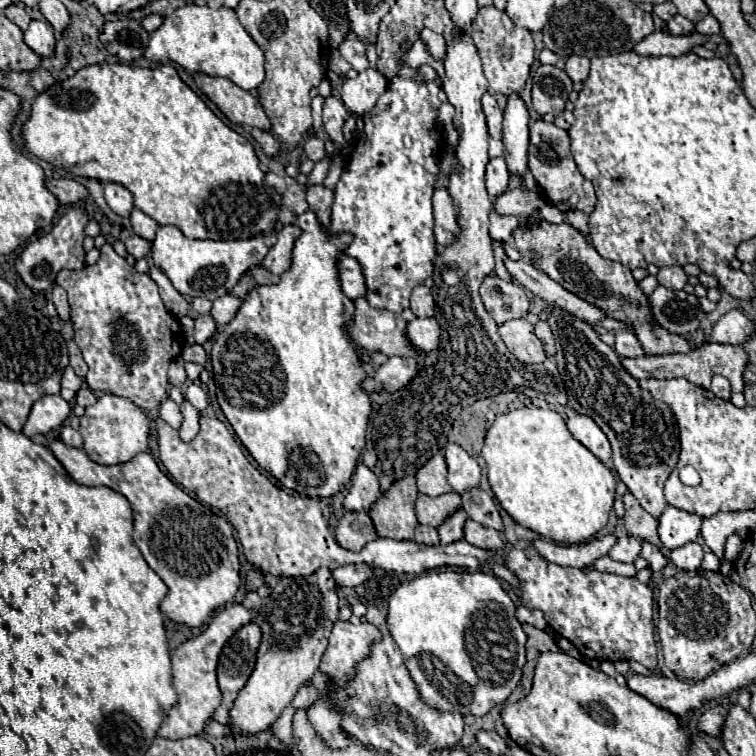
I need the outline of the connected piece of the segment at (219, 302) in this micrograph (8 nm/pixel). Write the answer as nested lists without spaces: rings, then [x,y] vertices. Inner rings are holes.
[[[224,295],[224,297],[218,297],[214,303],[212,303],[212,319],[218,323],[218,325],[226,325],[234,315],[236,311],[240,309],[240,303],[242,299],[234,297],[234,295]]]

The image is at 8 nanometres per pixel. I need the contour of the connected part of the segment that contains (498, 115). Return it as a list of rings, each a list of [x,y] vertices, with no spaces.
[[[486,93],[482,97],[482,109],[484,109],[484,115],[486,115],[490,137],[502,139],[502,109],[498,107],[496,99],[490,93]]]

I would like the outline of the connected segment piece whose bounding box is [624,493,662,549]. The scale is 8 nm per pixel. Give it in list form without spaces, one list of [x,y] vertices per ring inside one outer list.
[[[632,493],[624,495],[624,507],[626,507],[626,517],[624,517],[626,529],[634,537],[642,537],[644,541],[650,541],[652,545],[662,549],[662,541],[658,537],[658,521],[640,507],[640,503]]]

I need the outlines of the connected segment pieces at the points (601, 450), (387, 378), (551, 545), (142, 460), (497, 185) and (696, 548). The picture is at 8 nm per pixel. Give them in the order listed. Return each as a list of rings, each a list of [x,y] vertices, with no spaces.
[[[564,407],[564,421],[570,429],[570,433],[584,445],[588,447],[600,461],[608,463],[608,459],[612,457],[612,451],[610,451],[610,443],[606,439],[606,435],[602,433],[602,429],[586,415],[580,415],[576,413],[574,409],[570,407]]]
[[[390,357],[384,365],[380,365],[376,369],[376,379],[366,379],[364,381],[364,389],[368,393],[374,393],[380,387],[386,387],[388,391],[400,391],[404,389],[416,375],[418,375],[420,367],[416,363],[416,359],[412,357]]]
[[[602,537],[594,539],[592,545],[556,545],[554,541],[536,539],[532,541],[532,545],[544,559],[548,559],[548,563],[556,563],[562,567],[590,567],[598,557],[610,551],[610,543],[614,541],[614,537]]]
[[[60,439],[50,443],[50,451],[76,483],[106,485],[130,501],[134,511],[134,543],[168,587],[168,595],[160,603],[160,611],[168,619],[188,627],[200,627],[214,609],[236,595],[240,561],[232,525],[174,485],[150,453],[140,453],[128,463],[104,467],[94,463],[84,449],[68,447]]]
[[[502,157],[490,159],[486,167],[486,189],[490,197],[504,195],[504,191],[508,189],[508,183],[510,183],[510,173],[508,173],[506,161]]]
[[[692,541],[692,543],[686,543],[678,549],[672,551],[670,555],[670,561],[678,567],[678,569],[684,569],[684,571],[694,571],[694,569],[700,569],[700,563],[702,563],[702,547],[700,543]]]

